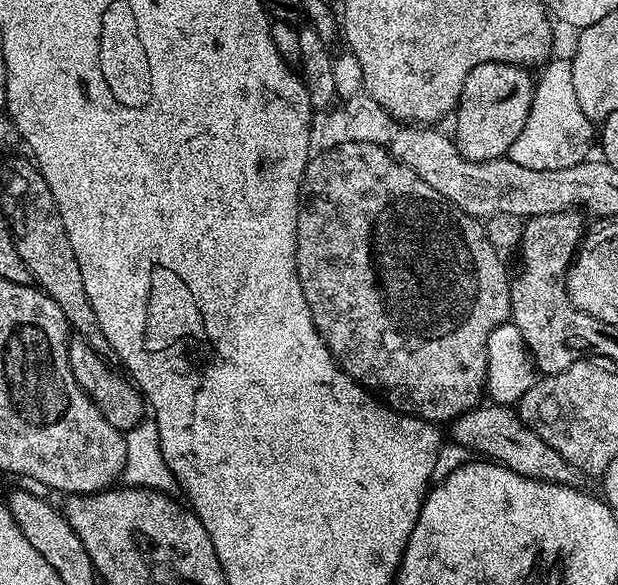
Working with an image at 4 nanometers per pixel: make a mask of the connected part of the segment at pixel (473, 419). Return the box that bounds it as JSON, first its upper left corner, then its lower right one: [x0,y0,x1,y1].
[450,405,578,484]

